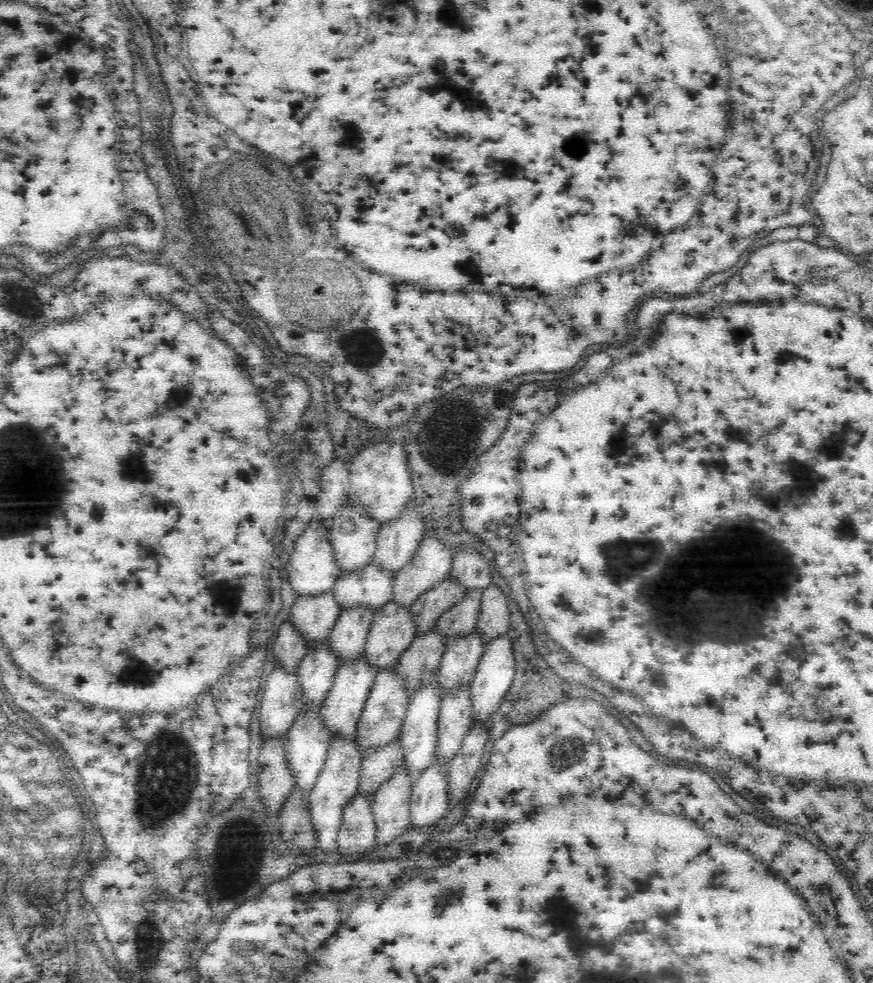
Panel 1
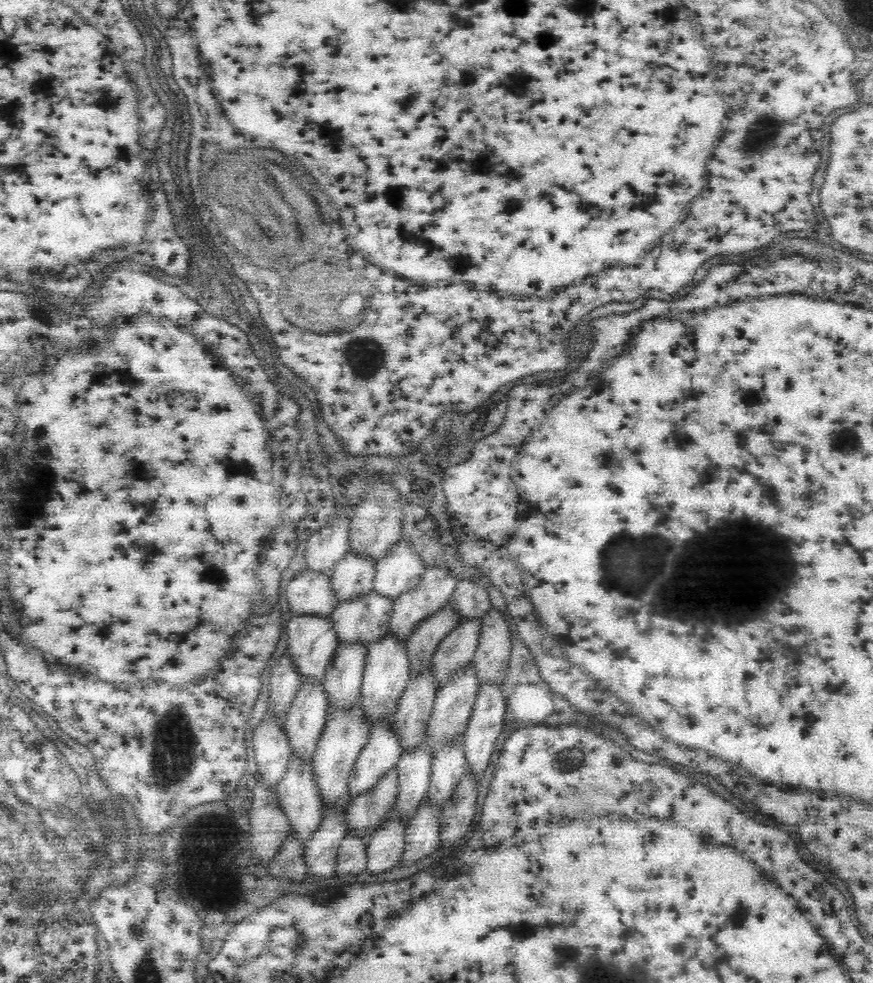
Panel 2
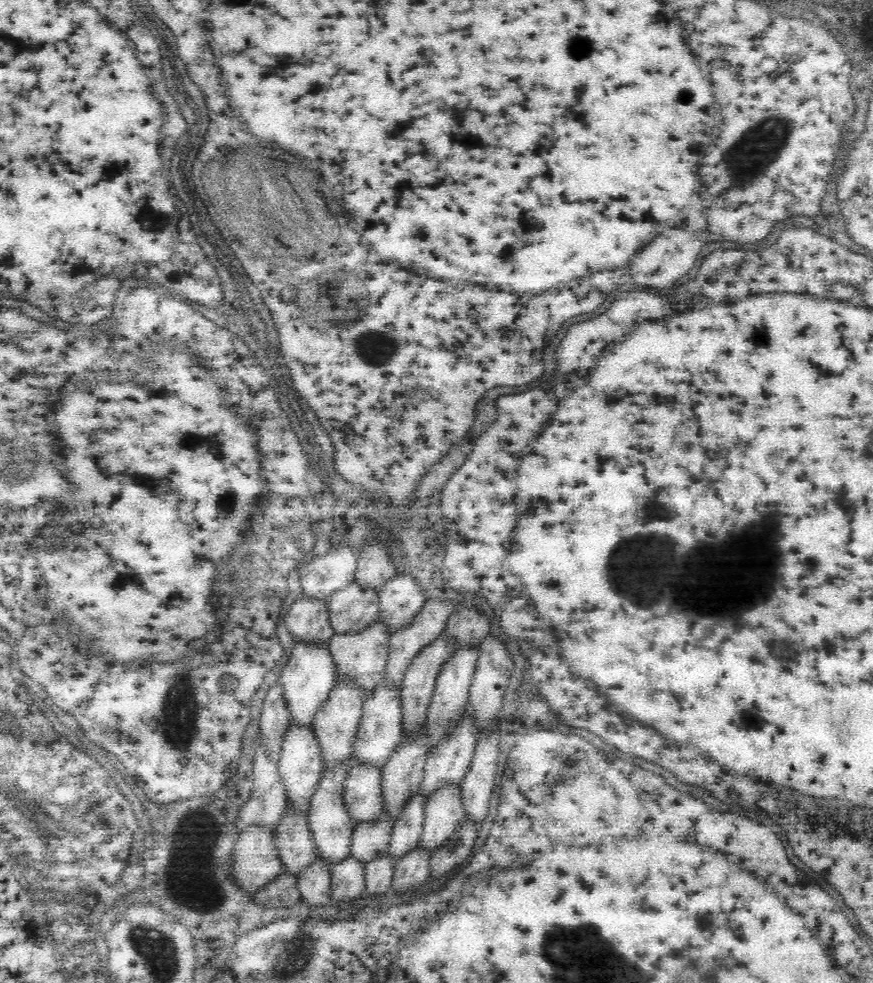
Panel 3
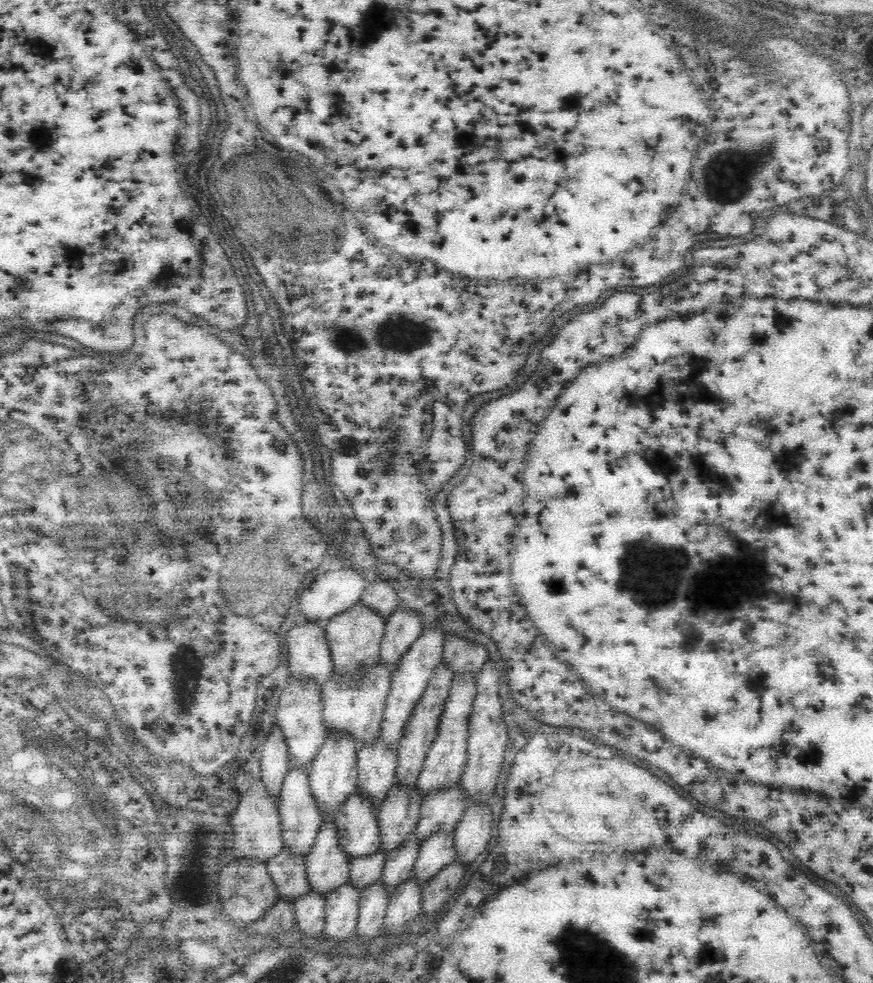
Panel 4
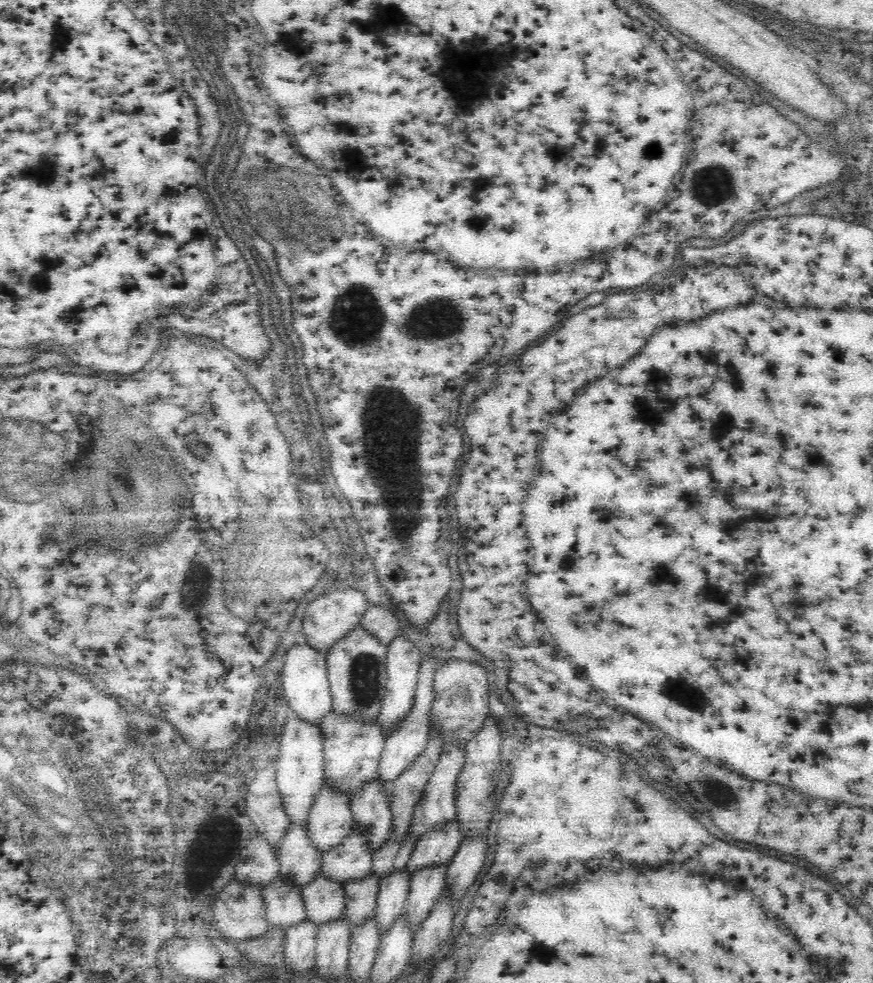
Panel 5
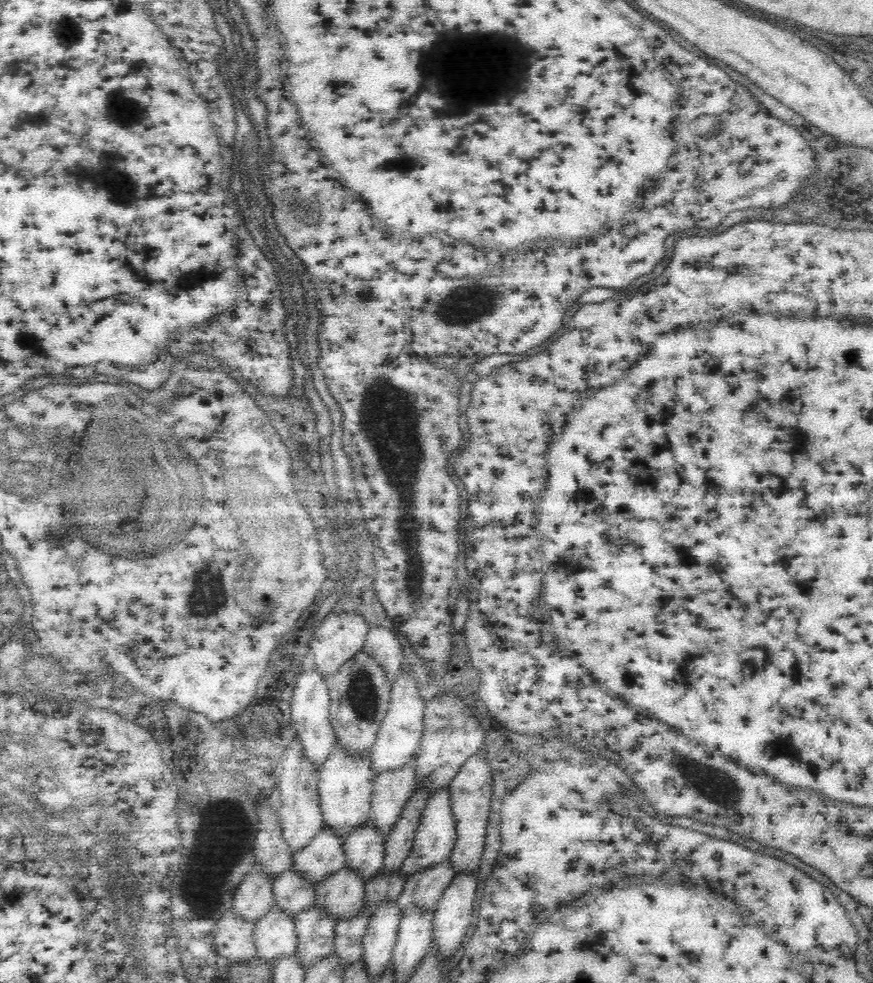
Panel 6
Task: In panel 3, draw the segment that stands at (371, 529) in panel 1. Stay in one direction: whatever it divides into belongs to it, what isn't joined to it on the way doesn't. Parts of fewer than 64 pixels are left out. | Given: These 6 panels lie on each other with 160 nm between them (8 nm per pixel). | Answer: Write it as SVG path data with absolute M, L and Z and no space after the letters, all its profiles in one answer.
M356 581L336 591L327 602L327 607L328 620L338 635L355 635L380 621L376 591L364 589Z

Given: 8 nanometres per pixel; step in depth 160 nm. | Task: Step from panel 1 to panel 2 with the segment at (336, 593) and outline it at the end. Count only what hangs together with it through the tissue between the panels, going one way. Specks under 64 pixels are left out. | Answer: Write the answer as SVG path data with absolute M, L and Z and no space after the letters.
M372 591L349 603L338 603L330 616L340 643L358 643L365 650L389 632L393 604Z

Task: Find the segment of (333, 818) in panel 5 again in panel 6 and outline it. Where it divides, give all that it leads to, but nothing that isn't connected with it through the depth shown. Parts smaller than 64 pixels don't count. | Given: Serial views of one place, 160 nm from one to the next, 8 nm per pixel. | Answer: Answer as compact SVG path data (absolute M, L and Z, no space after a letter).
M323 825L320 834L292 857L292 867L302 879L308 879L314 888L344 866L344 851L330 827Z

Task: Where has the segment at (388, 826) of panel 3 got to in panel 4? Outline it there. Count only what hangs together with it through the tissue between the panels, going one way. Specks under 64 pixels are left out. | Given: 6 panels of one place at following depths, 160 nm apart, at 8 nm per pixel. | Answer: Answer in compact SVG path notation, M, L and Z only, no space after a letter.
M379 848L372 856L355 858L349 862L349 881L358 894L381 880L386 855Z

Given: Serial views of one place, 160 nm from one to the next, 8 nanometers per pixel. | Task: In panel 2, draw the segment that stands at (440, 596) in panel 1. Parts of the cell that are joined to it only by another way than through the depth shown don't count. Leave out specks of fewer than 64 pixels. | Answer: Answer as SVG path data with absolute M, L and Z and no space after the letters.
M450 605L433 614L417 626L405 644L409 658L410 678L430 671L434 653L442 641L461 623L461 618Z

